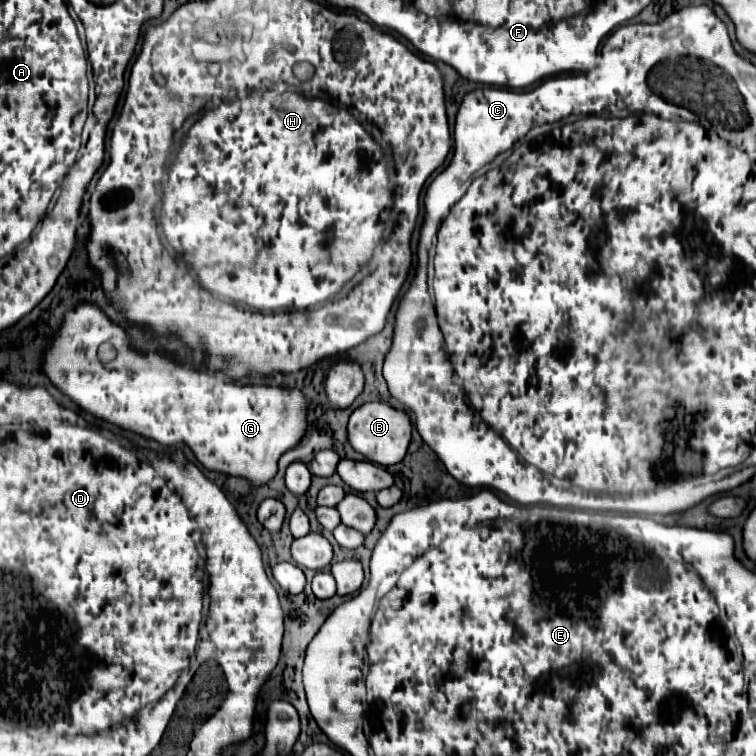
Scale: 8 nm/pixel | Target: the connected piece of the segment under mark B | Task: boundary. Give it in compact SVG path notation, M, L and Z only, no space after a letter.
M369 402L353 410L347 426L347 436L355 452L363 454L365 458L381 466L391 466L391 464L399 464L407 454L407 446L411 440L411 422L405 412L395 410L389 404Z

